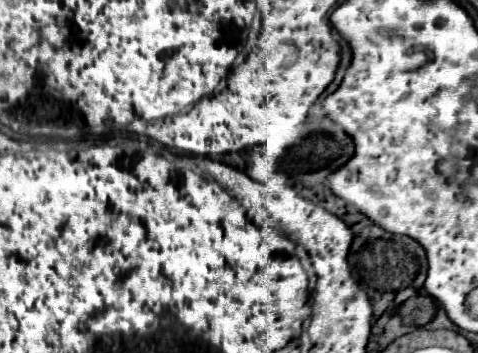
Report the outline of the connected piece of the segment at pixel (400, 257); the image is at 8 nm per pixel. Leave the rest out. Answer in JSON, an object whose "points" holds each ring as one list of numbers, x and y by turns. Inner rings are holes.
{"points":[[337,203,337,215,349,225,353,231,353,243,349,249,349,267,353,277,365,289,371,305,373,305,373,335,379,335,385,323,393,317,397,305,413,295,421,295,423,281,427,277,427,259,425,251,419,243,405,235,391,235,371,223,365,215,355,211,347,203]]}

